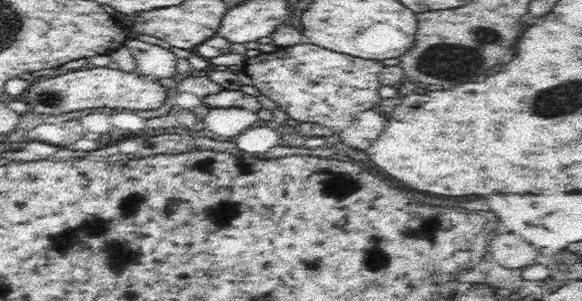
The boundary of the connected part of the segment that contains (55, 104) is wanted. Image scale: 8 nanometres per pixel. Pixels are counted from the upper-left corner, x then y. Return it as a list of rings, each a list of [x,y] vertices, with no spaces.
[[[88,66],[75,71],[60,72],[54,76],[37,78],[30,82],[23,96],[34,114],[52,116],[89,108],[122,108],[128,110],[152,110],[158,108],[166,97],[165,88],[157,80],[142,77],[135,72]]]

